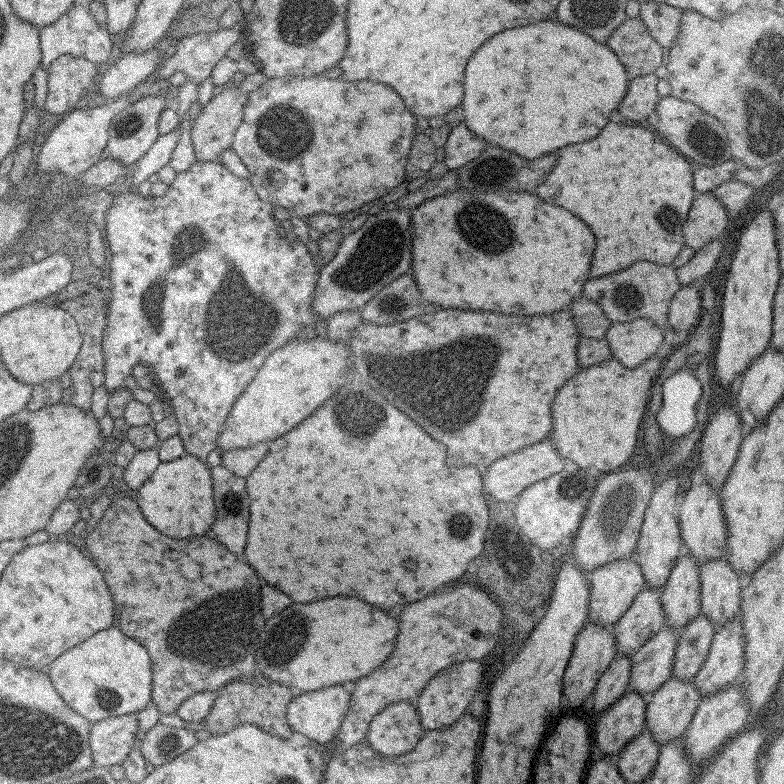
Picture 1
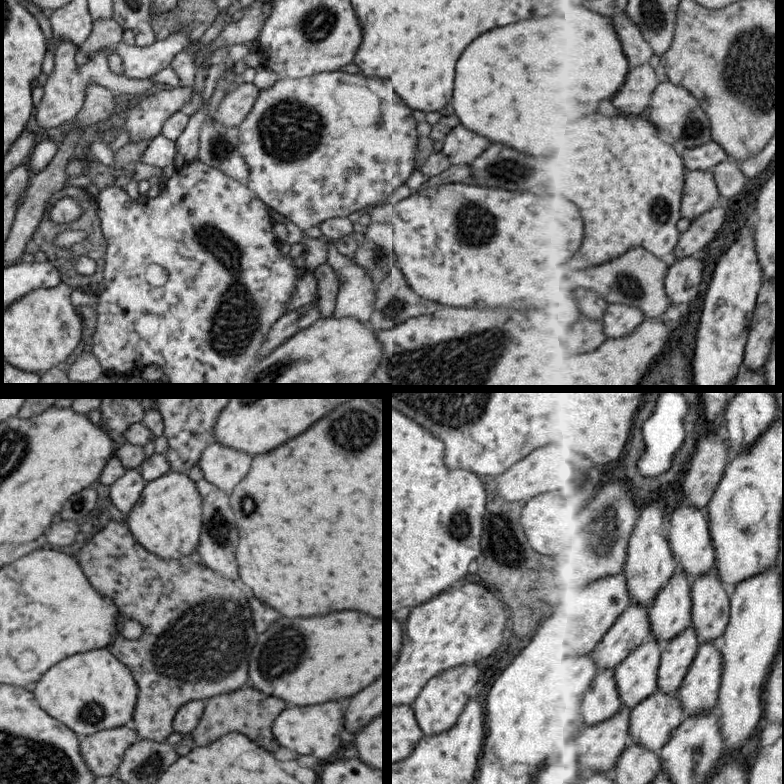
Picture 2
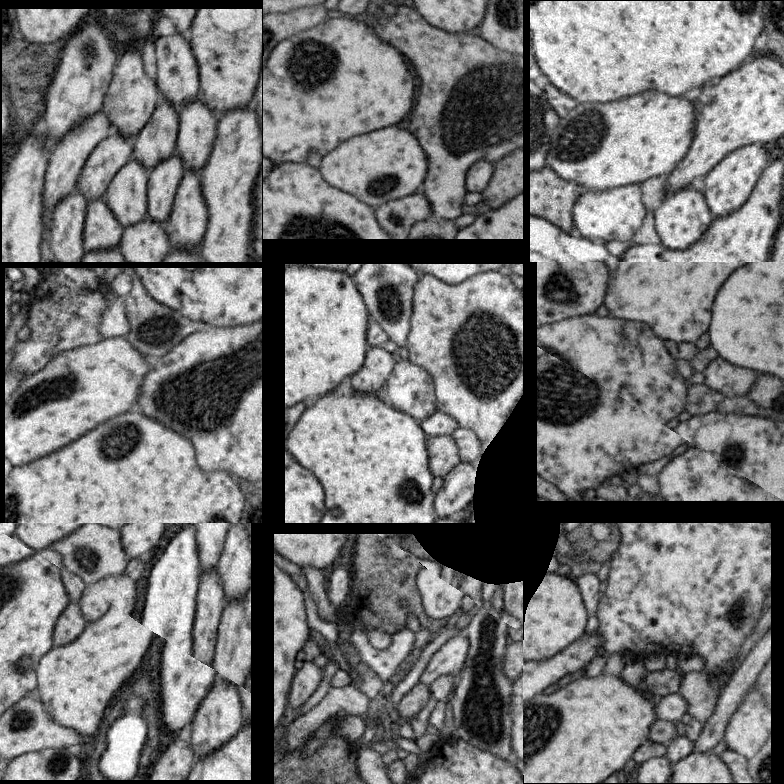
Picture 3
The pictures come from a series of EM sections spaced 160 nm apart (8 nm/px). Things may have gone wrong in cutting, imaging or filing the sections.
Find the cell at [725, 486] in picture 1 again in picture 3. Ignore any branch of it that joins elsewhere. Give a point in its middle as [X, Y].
[229, 35]

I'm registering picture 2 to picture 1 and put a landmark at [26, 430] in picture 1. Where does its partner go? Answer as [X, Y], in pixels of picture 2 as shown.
[16, 446]

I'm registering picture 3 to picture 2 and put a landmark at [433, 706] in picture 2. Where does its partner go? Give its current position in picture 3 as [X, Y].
[723, 192]

